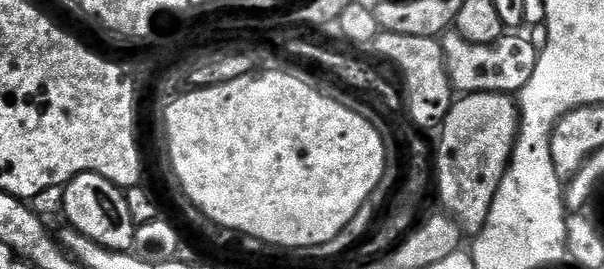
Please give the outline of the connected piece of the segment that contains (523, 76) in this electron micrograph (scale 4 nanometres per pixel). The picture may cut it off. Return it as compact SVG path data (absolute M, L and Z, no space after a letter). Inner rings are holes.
M450 30L441 37L442 53L446 56L446 69L450 75L450 83L459 93L483 92L484 94L518 94L524 86L528 86L528 78L532 78L532 70L536 70L539 49L534 49L530 40L521 40L518 34L507 34L494 44L477 44L465 40L457 30Z

